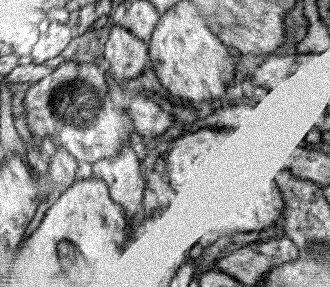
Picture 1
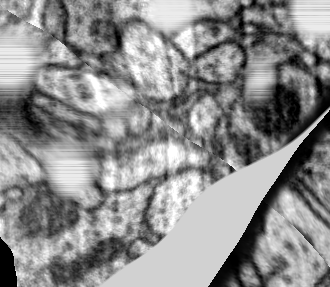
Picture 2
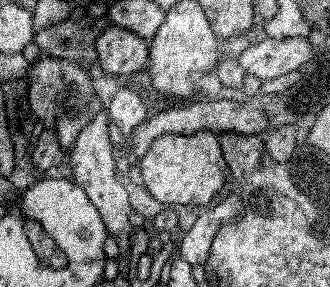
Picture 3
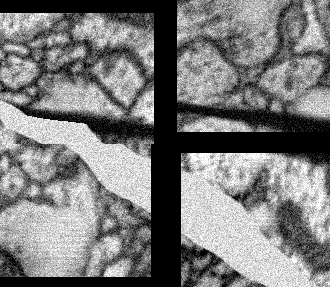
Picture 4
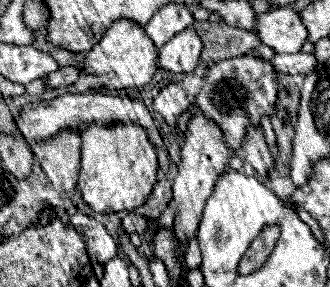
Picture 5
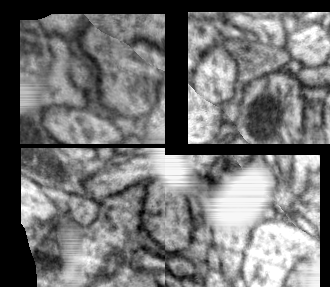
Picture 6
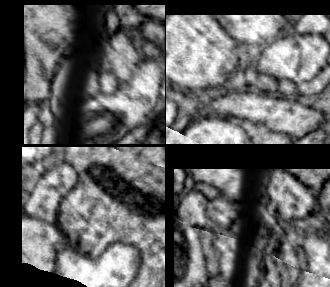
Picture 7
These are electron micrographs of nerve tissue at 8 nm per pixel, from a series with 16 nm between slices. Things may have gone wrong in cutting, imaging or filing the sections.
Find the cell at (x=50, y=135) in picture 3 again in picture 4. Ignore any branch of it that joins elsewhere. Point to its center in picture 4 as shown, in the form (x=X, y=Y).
(x=11, y=184)

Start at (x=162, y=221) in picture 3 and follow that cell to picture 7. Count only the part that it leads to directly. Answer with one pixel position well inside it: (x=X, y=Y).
(x=153, y=33)

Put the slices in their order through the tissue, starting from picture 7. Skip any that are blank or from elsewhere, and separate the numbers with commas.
7, 1, 4, 2, 6, 5, 3

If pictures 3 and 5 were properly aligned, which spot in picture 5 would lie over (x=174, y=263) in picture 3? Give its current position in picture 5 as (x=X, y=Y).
(x=124, y=264)

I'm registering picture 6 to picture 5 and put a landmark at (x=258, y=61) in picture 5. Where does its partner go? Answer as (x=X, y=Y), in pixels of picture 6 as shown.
(x=287, y=77)

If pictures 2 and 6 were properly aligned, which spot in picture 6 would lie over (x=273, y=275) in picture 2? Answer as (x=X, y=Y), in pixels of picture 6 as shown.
(x=253, y=281)

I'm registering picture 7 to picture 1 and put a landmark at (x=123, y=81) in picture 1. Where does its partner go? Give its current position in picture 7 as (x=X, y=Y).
(x=293, y=222)

